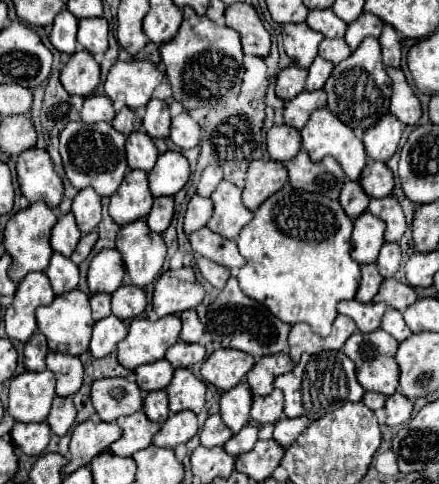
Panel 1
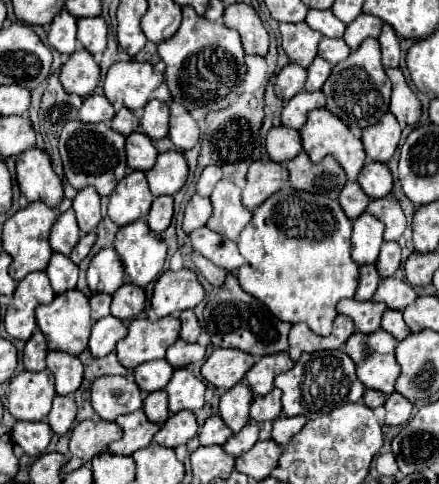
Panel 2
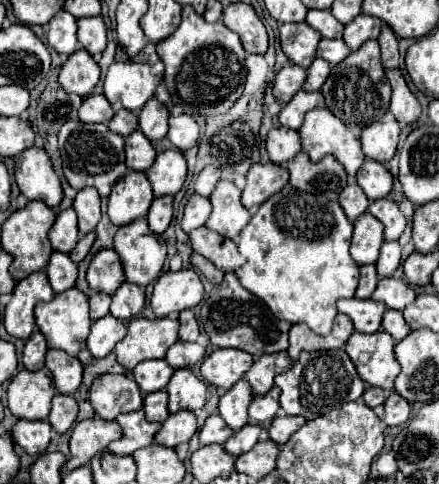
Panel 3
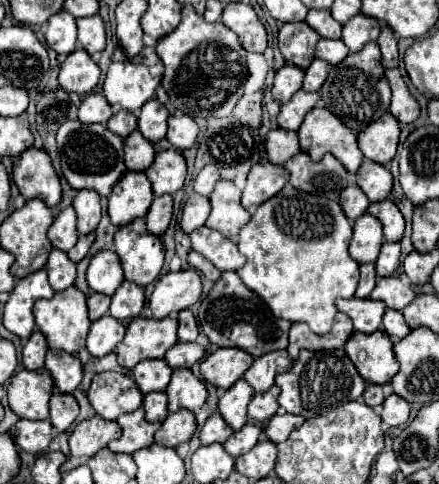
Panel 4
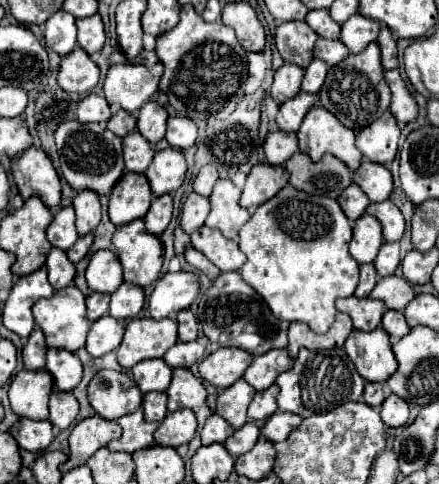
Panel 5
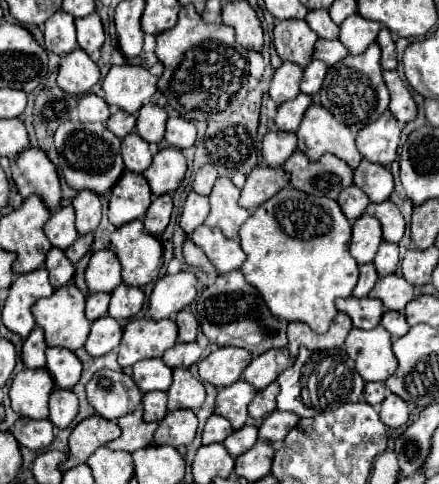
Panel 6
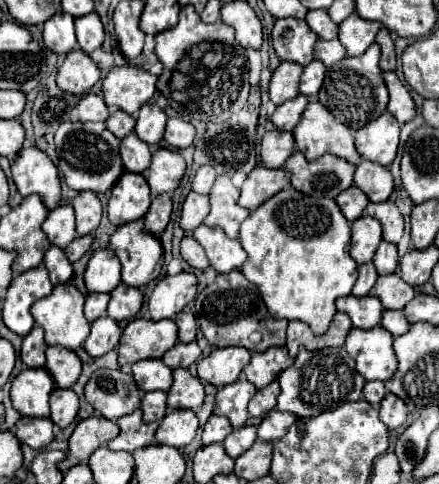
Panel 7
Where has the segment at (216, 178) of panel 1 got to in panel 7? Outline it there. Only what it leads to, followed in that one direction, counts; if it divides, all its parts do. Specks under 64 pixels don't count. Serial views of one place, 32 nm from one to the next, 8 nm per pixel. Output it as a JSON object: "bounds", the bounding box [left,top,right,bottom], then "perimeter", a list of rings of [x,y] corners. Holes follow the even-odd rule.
{"bounds":[192,166,216,194],"perimeter":[[[202,166],[196,172],[196,176],[194,176],[192,190],[198,192],[198,194],[210,194],[214,180],[216,180],[216,170],[214,168],[208,168],[208,166]]]}

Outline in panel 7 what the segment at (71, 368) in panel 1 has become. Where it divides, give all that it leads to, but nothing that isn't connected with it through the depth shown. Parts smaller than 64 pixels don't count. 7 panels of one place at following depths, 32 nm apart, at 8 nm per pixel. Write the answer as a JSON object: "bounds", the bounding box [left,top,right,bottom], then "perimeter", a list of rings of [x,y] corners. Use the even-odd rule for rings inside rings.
{"bounds":[46,346,82,388],"perimeter":[[[50,346],[46,352],[46,370],[52,374],[58,388],[72,388],[80,376],[82,362],[72,350]]]}

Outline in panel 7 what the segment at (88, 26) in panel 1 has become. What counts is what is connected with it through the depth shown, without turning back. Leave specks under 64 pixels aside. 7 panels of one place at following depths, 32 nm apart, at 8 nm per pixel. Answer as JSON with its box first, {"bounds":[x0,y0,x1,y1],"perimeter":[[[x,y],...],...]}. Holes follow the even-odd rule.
{"bounds":[74,12,104,54],"perimeter":[[[90,12],[88,16],[76,18],[74,24],[76,24],[78,44],[86,54],[90,54],[90,52],[94,52],[96,48],[102,46],[102,42],[104,42],[104,26],[102,26],[100,16],[96,12]]]}

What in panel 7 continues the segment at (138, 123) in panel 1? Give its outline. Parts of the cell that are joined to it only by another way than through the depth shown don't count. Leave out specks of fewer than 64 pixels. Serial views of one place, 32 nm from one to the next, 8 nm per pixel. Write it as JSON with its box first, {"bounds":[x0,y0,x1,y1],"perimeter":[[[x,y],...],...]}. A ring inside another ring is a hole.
{"bounds":[106,110,136,140],"perimeter":[[[116,110],[116,112],[106,120],[106,128],[108,128],[116,138],[120,138],[120,140],[134,130],[134,124],[136,124],[134,116],[130,116],[130,114],[122,112],[122,110]]]}

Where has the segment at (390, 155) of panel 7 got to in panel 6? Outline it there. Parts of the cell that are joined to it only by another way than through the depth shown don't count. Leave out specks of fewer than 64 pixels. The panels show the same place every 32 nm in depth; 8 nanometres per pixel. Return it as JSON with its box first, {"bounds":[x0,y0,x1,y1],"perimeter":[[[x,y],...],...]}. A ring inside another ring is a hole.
{"bounds":[356,112,400,164],"perimeter":[[[384,112],[376,122],[362,128],[356,136],[356,148],[360,154],[376,164],[392,164],[396,158],[400,140],[400,128],[392,112]]]}

